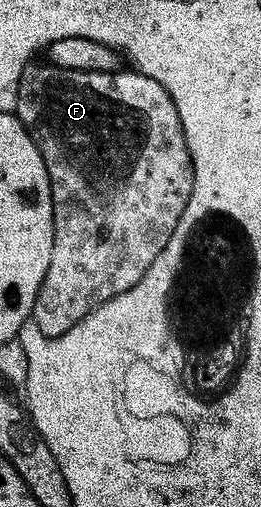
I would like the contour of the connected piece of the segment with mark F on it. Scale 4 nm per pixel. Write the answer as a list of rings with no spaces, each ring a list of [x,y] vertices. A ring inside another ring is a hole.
[[[30,62],[16,79],[16,85],[18,85],[16,115],[20,123],[26,127],[26,133],[38,143],[38,149],[44,158],[44,166],[48,170],[48,178],[50,179],[52,210],[54,211],[52,258],[48,262],[44,282],[40,282],[40,290],[36,294],[32,313],[32,319],[36,322],[36,326],[40,326],[40,334],[45,336],[59,336],[72,330],[72,326],[76,326],[76,322],[80,322],[80,318],[84,318],[91,310],[99,308],[101,304],[120,294],[124,294],[124,290],[136,286],[136,282],[140,282],[140,278],[144,278],[148,266],[152,266],[152,262],[156,262],[156,254],[160,254],[160,250],[164,250],[164,246],[168,246],[168,238],[172,238],[180,214],[184,214],[184,206],[192,194],[194,167],[190,165],[190,151],[182,133],[182,126],[178,121],[178,112],[174,109],[170,95],[166,93],[160,82],[145,79],[142,73],[137,70],[129,71],[78,72],[72,69],[58,68],[49,62],[42,62],[42,64]],[[126,96],[139,96],[142,100],[150,99],[150,109],[142,108],[139,112],[129,112],[126,109]]]

